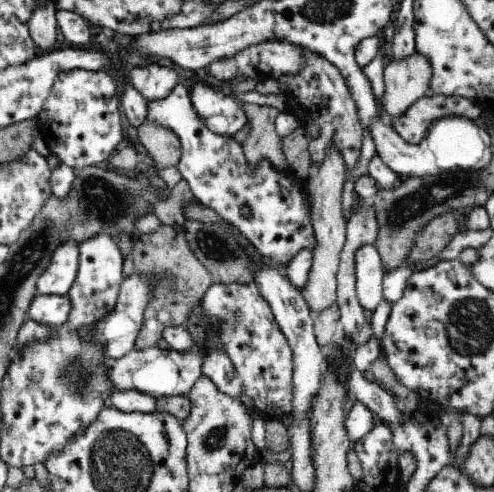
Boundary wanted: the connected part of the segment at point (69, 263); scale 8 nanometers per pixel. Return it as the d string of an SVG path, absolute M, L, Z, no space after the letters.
M75 241L61 243L55 249L49 267L37 281L36 294L66 295L78 275L79 254L79 246Z

